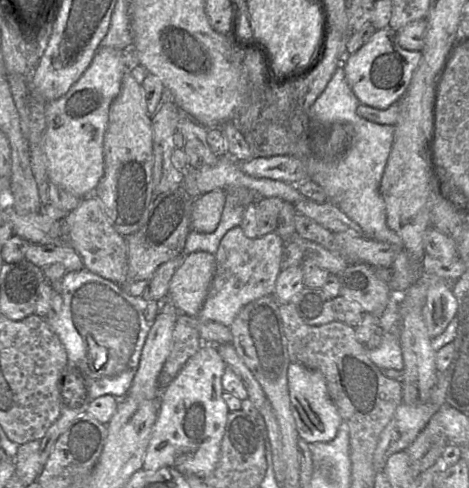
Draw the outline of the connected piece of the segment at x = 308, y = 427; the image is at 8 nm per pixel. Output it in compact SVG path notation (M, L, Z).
M293 362L288 368L288 390L291 410L299 437L307 443L327 443L331 441L343 422L328 395L323 375L318 371Z

